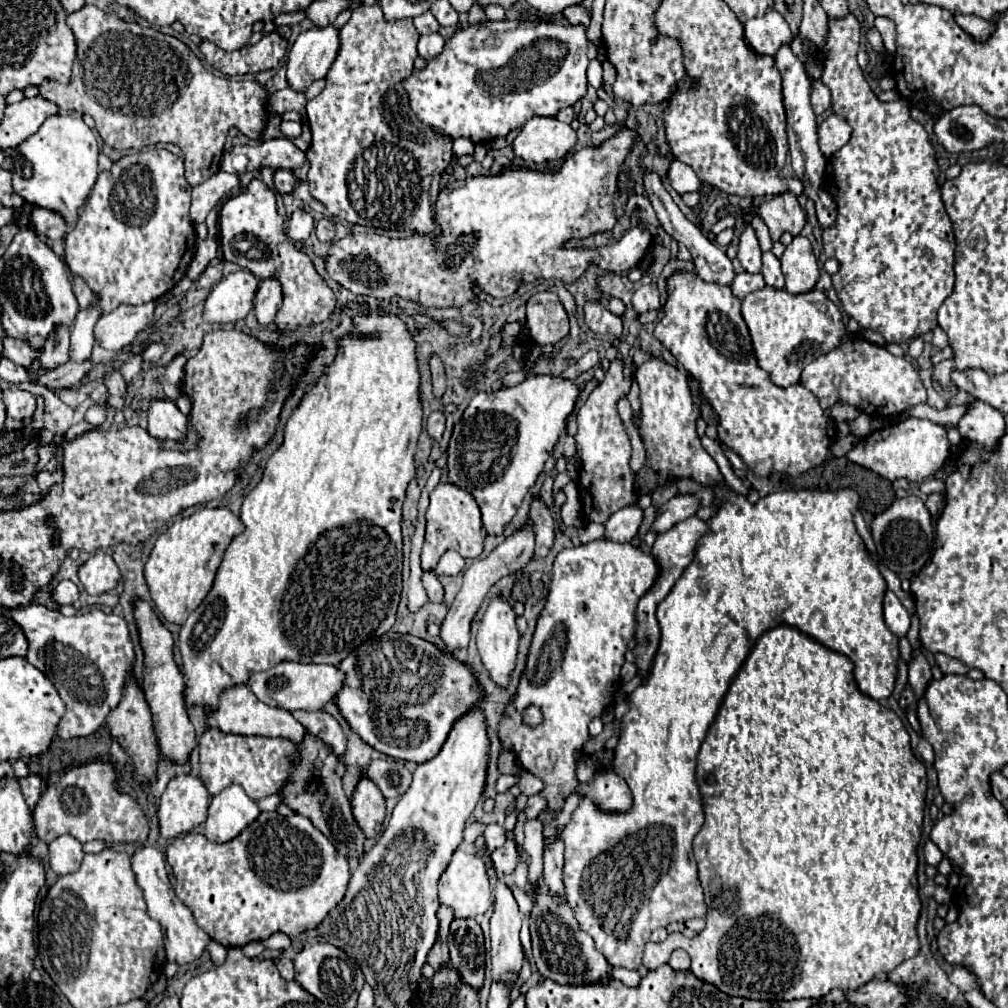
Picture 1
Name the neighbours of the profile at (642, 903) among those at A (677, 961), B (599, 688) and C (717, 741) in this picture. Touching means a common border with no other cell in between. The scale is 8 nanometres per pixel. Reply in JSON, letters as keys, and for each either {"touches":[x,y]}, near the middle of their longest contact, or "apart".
{"A":"apart","B":{"touches":[628,788]},"C":{"touches":[716,715]}}

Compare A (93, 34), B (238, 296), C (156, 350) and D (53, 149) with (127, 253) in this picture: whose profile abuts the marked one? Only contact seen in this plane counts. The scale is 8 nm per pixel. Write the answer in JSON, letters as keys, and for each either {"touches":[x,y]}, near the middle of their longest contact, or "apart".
{"A":{"touches":[143,149]},"B":"apart","C":"apart","D":{"touches":[86,201]}}

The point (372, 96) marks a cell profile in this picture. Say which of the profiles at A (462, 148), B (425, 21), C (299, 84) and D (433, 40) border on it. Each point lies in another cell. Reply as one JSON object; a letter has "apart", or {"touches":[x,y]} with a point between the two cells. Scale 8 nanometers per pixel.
{"A":{"touches":[451,148]},"B":{"touches":[414,27]},"C":{"touches":[335,56]},"D":{"touches":[416,45]}}

